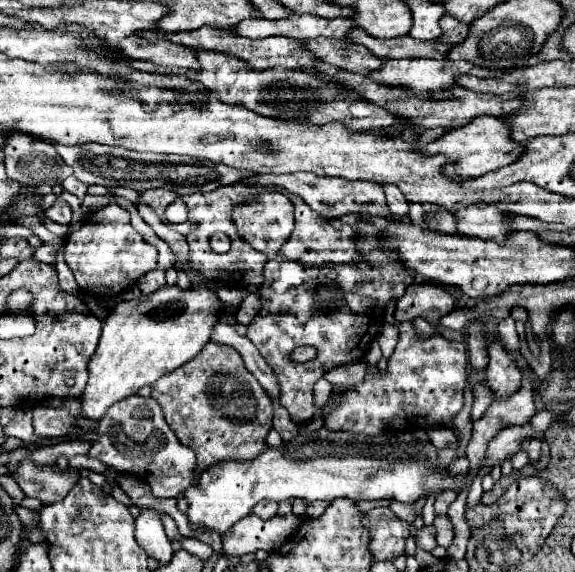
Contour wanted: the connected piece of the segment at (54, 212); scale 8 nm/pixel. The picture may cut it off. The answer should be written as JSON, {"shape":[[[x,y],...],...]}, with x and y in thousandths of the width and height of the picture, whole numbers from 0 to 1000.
{"shape":[[[97,351],[83,369],[80,369],[80,379],[97,386],[97,390],[108,390],[108,393],[118,393],[122,383],[125,383],[125,365],[122,358],[115,358],[111,351]]]}

